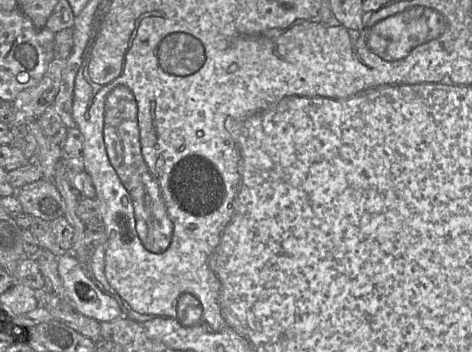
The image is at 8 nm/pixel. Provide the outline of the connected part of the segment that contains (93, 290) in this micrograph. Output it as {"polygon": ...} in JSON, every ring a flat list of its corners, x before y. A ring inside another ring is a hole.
{"polygon":[[71,252,58,255,57,263,63,287,76,312,98,322,110,322,124,316,117,300,94,283]]}

